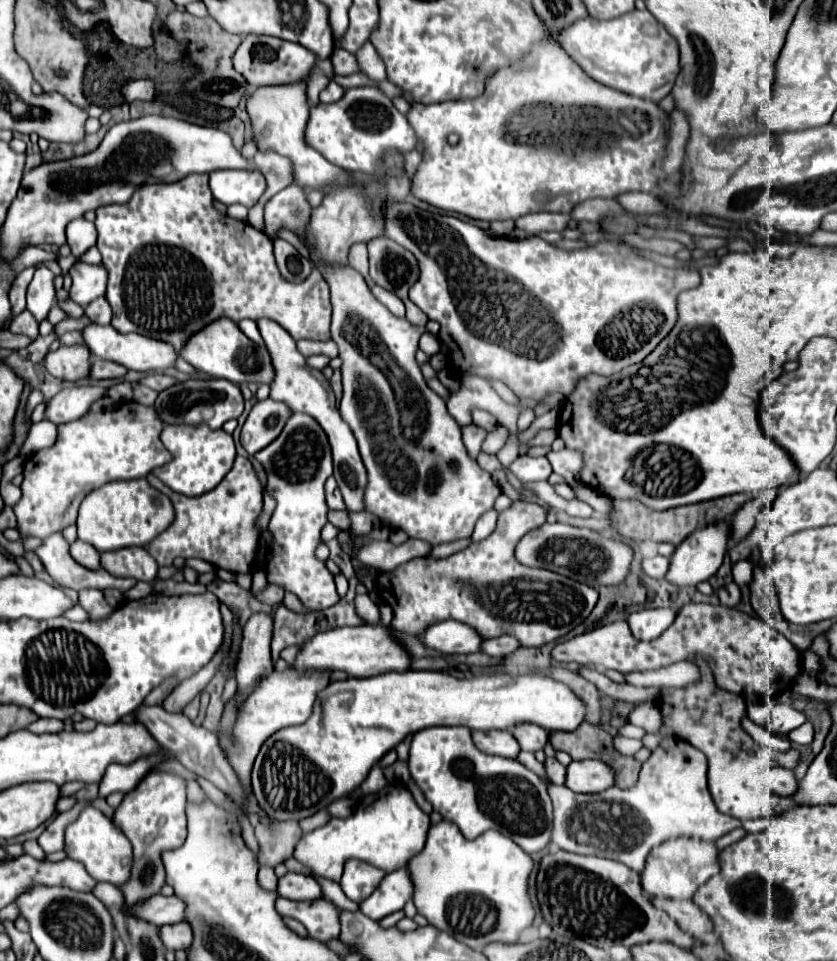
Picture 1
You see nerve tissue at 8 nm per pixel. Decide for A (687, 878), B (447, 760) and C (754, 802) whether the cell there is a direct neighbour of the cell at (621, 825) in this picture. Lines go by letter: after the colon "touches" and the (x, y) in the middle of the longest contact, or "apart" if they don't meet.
A: touches (655, 846)
B: touches (552, 808)
C: touches (707, 778)

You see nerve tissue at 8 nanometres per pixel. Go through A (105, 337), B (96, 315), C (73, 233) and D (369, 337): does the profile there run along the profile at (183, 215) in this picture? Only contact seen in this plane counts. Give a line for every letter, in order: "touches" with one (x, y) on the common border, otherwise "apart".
A: touches (145, 336)
B: touches (111, 312)
C: touches (96, 232)
D: touches (330, 298)

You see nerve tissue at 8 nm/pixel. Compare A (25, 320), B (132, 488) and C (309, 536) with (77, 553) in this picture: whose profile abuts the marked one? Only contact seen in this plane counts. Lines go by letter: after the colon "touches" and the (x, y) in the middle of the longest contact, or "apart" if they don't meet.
A: apart
B: touches (90, 544)
C: apart

